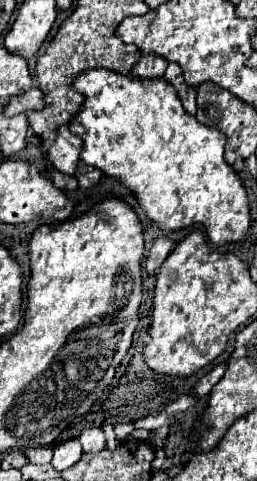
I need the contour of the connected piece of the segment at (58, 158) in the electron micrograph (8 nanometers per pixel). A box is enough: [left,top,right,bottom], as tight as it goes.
[45,125,83,175]

